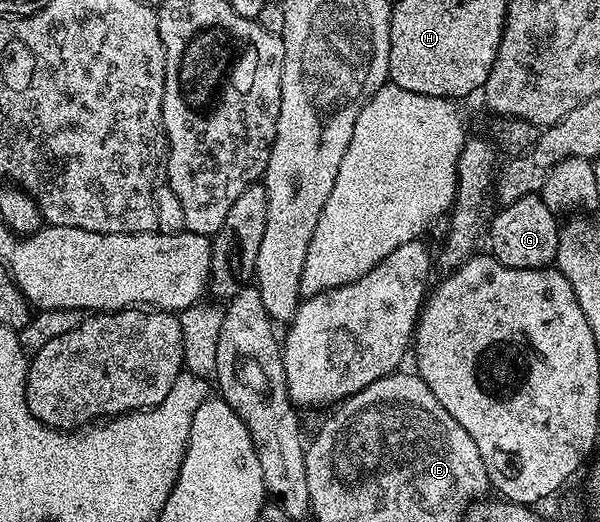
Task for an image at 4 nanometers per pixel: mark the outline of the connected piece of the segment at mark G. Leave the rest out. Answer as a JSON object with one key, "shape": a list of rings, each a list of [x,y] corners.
{"shape":[[[538,194],[526,195],[517,201],[500,206],[489,220],[490,254],[501,265],[513,269],[537,269],[554,264],[560,220]]]}

